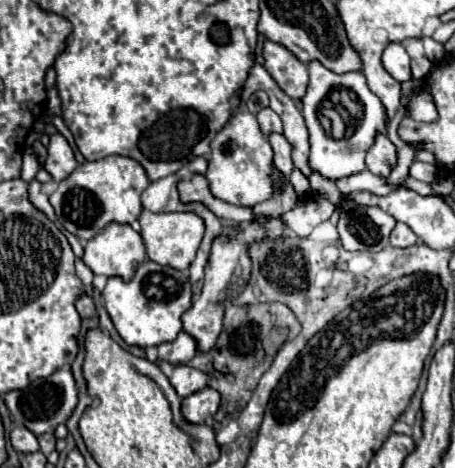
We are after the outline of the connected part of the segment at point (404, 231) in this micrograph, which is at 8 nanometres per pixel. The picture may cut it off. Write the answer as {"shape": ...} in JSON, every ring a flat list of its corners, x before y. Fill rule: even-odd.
{"shape":[[396,223,396,227,390,233,390,243,394,247,404,247,404,245,412,245,412,241,418,241,414,231,406,223]]}

